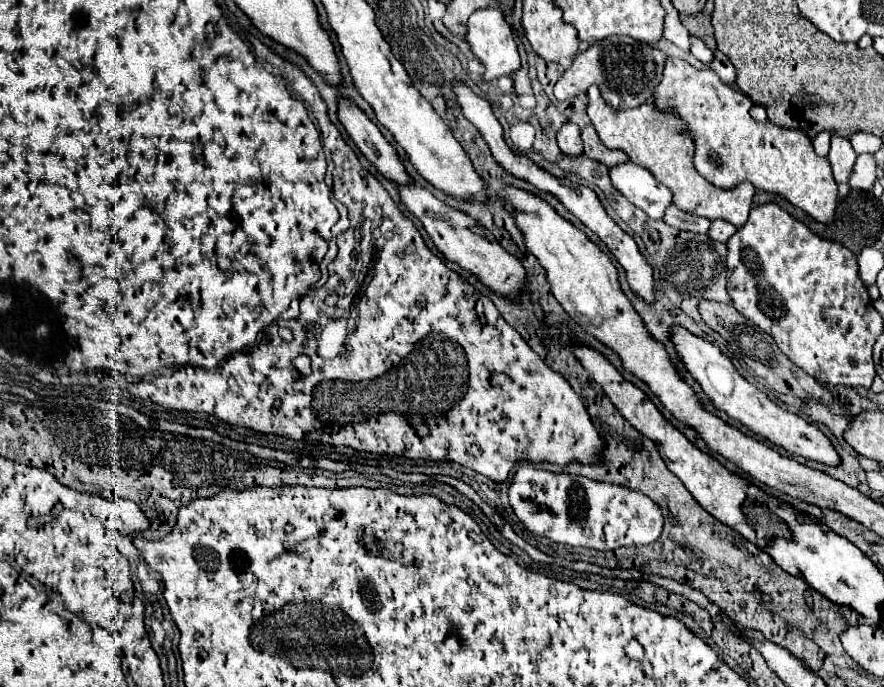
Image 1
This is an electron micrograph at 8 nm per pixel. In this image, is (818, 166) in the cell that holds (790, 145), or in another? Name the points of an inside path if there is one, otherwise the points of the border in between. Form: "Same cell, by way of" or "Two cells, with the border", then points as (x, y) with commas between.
Same cell, by way of (804, 169)

